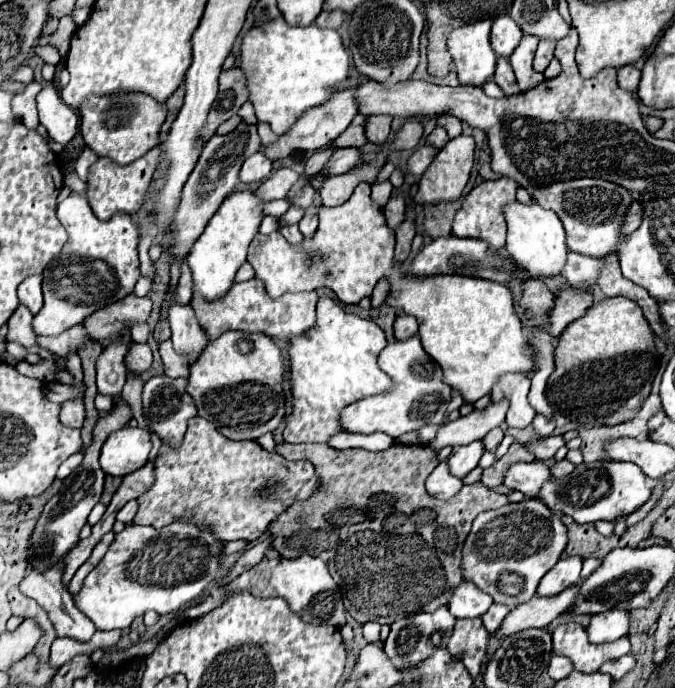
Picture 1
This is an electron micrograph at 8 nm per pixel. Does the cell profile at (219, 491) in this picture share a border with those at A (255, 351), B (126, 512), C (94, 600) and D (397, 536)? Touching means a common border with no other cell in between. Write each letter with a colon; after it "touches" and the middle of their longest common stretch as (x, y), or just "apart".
A: touches (221, 432)
B: touches (136, 511)
C: touches (182, 520)
D: touches (309, 496)

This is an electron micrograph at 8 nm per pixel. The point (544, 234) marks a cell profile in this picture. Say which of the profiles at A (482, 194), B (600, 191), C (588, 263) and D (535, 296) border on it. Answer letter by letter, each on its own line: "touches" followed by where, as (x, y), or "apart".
A: touches (505, 220)
B: touches (558, 218)
C: touches (564, 263)
D: touches (536, 277)

